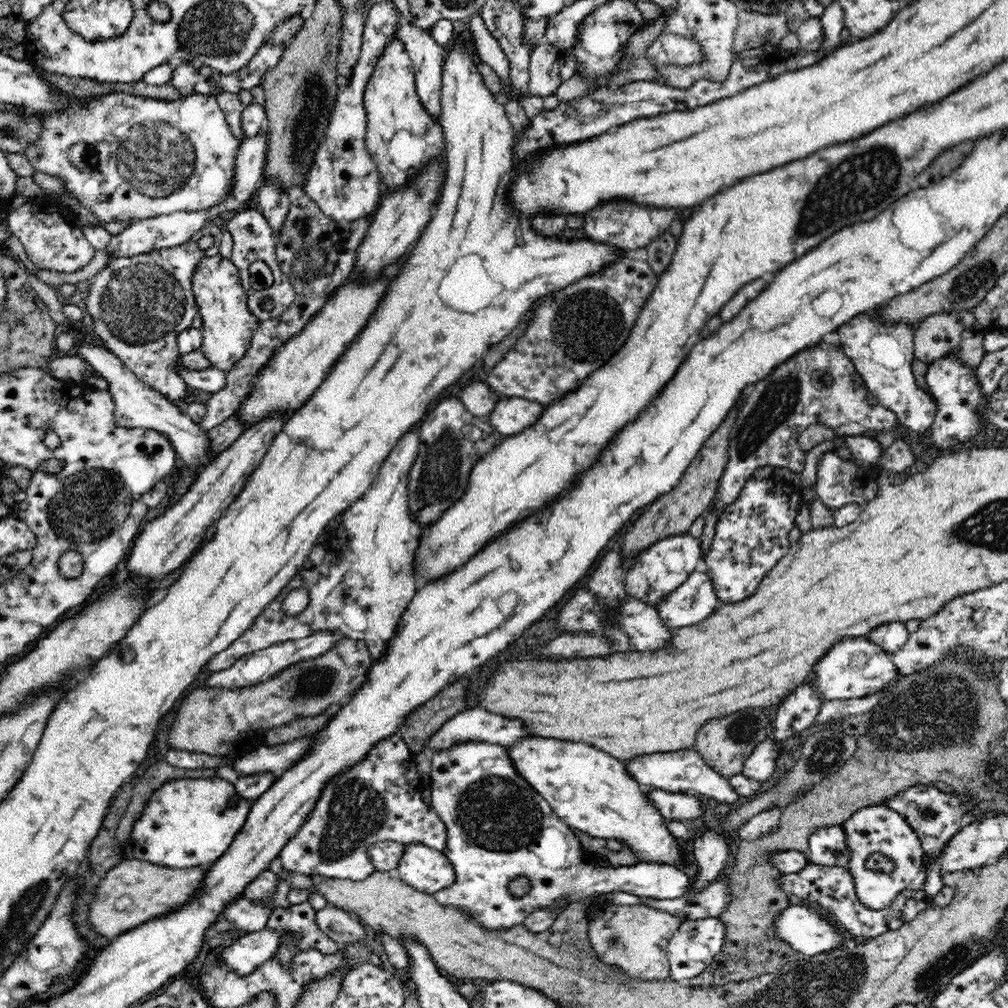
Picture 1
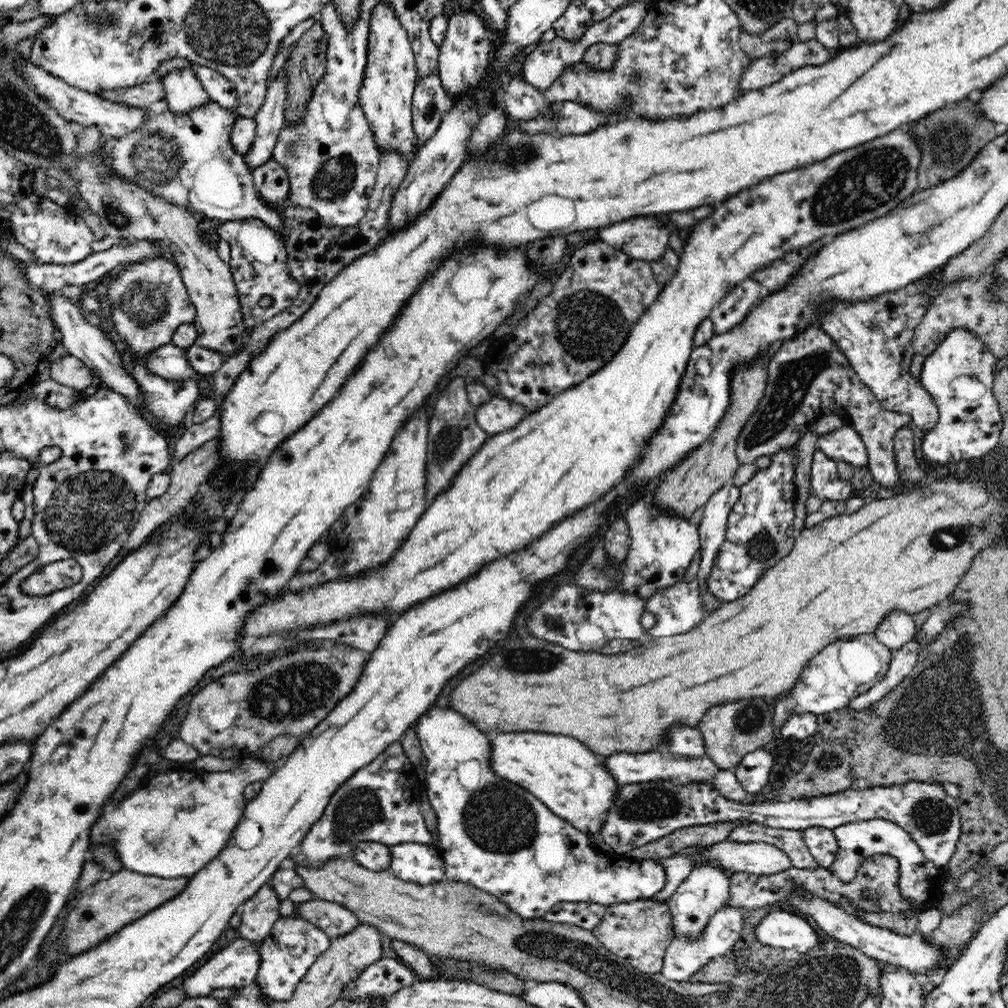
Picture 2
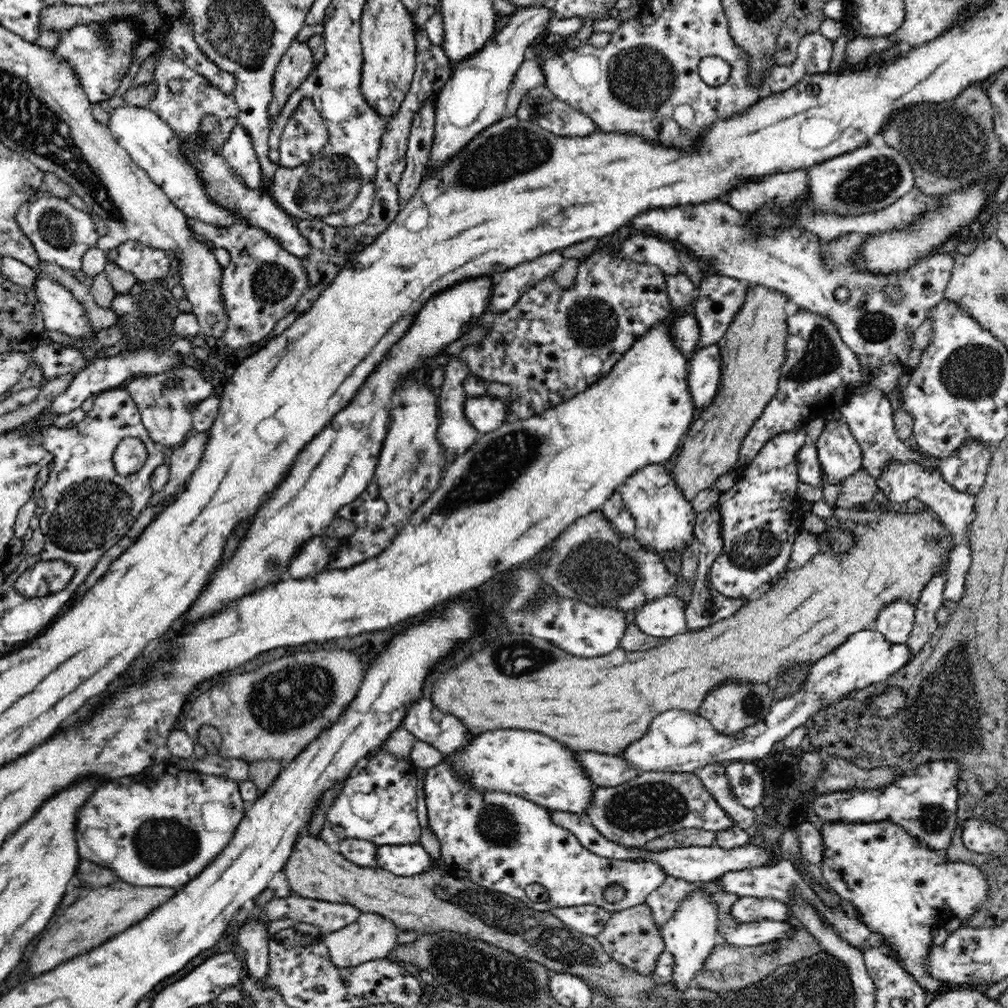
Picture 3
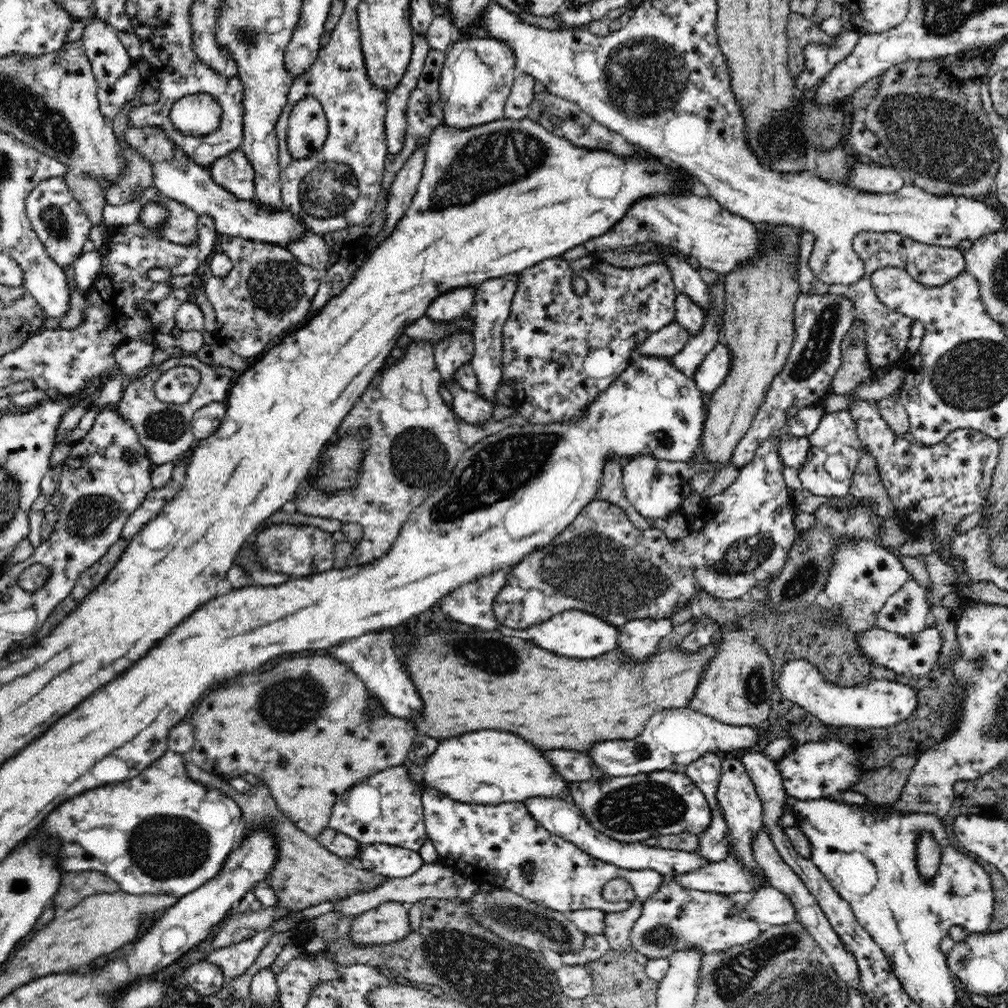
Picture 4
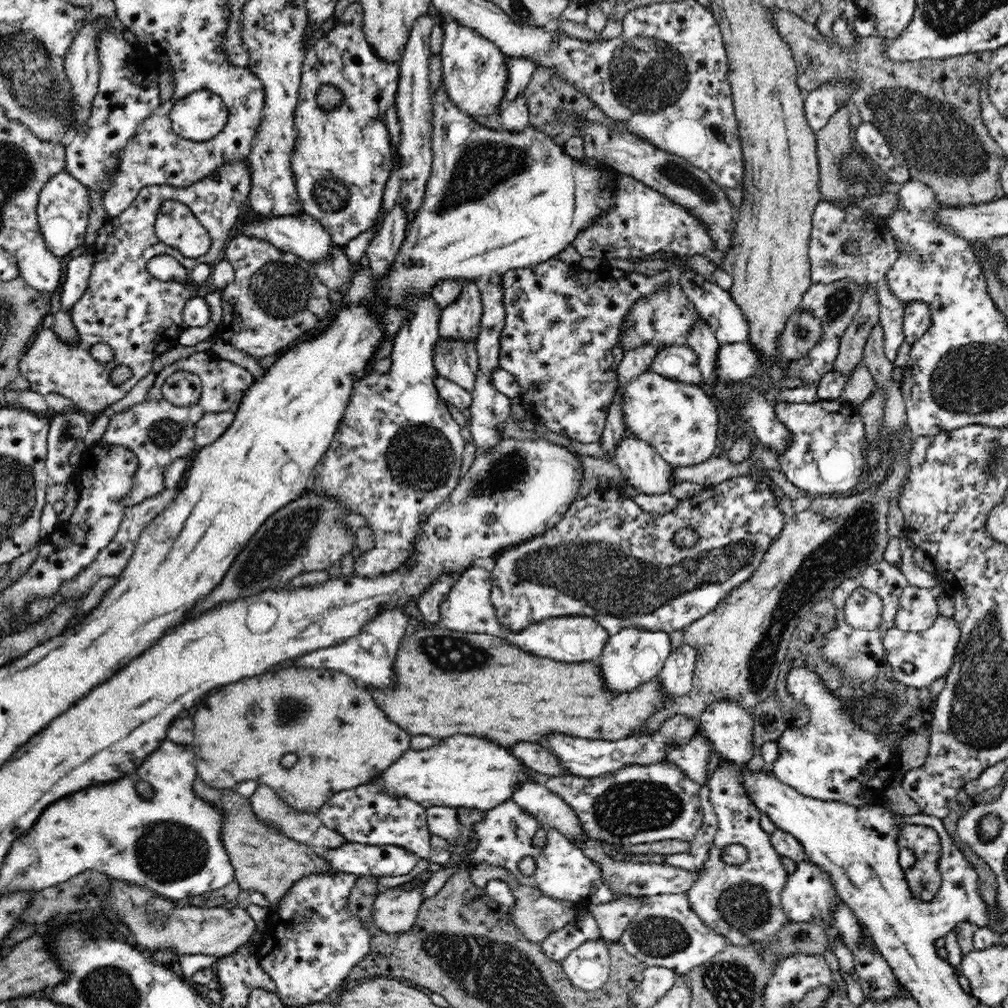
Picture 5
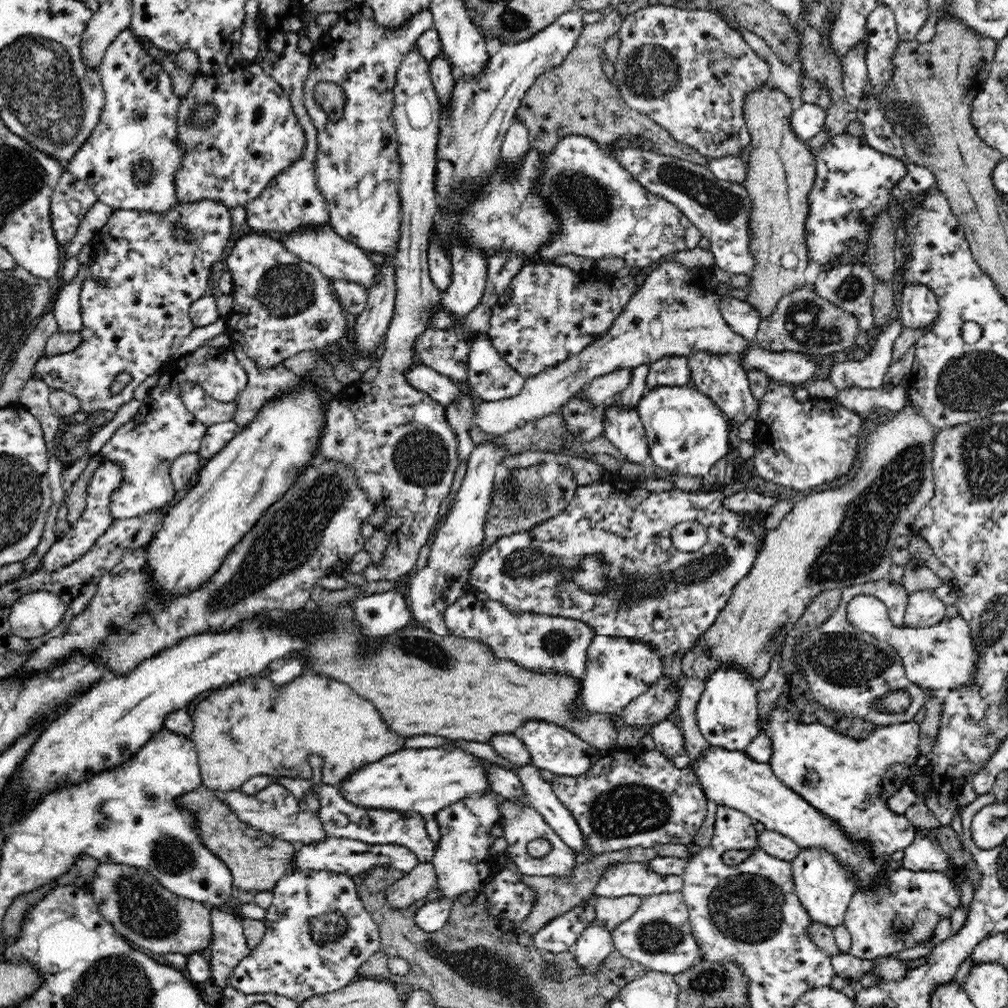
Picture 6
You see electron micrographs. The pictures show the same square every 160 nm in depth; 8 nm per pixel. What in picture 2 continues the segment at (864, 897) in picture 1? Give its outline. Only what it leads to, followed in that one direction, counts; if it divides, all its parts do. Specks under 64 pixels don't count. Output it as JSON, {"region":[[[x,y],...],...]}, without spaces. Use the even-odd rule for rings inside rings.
{"region":[[[883,818],[848,822],[842,826],[833,828],[833,833],[837,838],[839,849],[829,870],[833,872],[842,883],[850,883],[856,878],[858,869],[866,858],[876,856],[876,854],[889,854],[897,858],[900,864],[898,886],[900,887],[902,897],[904,897],[906,901],[916,903],[916,910],[919,911],[927,911],[939,907],[942,894],[942,882],[944,880],[942,870],[932,865],[932,863],[925,858],[917,842],[914,842],[914,839],[895,822],[890,822]]]}

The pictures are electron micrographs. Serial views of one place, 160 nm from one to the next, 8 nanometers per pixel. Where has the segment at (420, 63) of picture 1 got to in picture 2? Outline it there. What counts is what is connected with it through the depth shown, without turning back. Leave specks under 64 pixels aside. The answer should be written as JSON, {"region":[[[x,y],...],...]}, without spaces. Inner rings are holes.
{"region":[[[428,74],[417,80],[412,101],[413,129],[421,147],[438,130],[440,121],[451,105],[444,93],[439,74]]]}

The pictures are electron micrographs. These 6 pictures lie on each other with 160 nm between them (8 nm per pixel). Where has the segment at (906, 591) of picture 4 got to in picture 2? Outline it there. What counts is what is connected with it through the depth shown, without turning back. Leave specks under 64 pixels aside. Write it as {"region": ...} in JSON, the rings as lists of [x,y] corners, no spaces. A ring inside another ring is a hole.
{"region":[[[892,612],[876,627],[876,639],[893,651],[901,649],[916,635],[913,617],[904,612]]]}

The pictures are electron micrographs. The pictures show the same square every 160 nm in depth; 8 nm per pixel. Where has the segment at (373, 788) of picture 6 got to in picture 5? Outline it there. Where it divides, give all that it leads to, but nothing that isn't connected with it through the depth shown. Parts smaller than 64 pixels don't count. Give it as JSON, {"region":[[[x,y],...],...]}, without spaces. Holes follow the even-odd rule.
{"region":[[[452,736],[444,738],[440,744],[428,748],[428,750],[408,750],[404,752],[396,762],[388,766],[374,779],[380,781],[381,788],[402,798],[408,798],[423,806],[450,806],[452,808],[468,807],[488,811],[502,802],[509,801],[515,786],[526,781],[533,781],[527,776],[527,766],[514,754],[510,754],[506,748],[486,740],[486,738],[476,738],[476,736]]]}

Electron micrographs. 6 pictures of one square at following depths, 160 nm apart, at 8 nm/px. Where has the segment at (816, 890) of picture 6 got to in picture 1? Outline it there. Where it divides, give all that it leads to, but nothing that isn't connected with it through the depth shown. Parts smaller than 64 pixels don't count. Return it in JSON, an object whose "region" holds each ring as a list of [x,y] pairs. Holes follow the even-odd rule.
{"region":[[[718,917],[684,920],[667,947],[672,980],[687,983],[690,978],[707,971],[716,954],[723,948],[726,932],[726,925]]]}

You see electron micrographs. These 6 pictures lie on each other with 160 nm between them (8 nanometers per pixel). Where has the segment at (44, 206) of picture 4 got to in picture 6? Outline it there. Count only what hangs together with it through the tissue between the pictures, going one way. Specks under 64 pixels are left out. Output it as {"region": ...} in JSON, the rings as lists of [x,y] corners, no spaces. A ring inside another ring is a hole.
{"region":[[[64,170],[50,197],[50,219],[56,241],[62,244],[74,241],[85,212],[98,201],[86,181]]]}

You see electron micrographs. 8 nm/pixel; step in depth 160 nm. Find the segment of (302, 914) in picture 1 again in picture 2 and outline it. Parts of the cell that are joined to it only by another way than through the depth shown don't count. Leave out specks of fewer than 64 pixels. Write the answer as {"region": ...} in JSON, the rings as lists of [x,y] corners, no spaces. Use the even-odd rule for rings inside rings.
{"region":[[[299,912],[282,913],[274,922],[270,936],[260,945],[260,966],[255,982],[263,994],[274,1001],[292,998],[296,984],[308,972],[312,963],[330,948],[331,939],[311,922],[304,920]]]}

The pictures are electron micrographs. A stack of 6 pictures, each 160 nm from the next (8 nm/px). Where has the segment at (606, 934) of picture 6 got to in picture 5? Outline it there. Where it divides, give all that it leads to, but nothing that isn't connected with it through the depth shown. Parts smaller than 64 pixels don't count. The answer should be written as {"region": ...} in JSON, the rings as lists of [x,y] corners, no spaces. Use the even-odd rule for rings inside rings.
{"region":[[[602,939],[584,943],[561,961],[562,969],[574,987],[593,992],[604,986],[612,965],[607,947],[608,943]]]}

